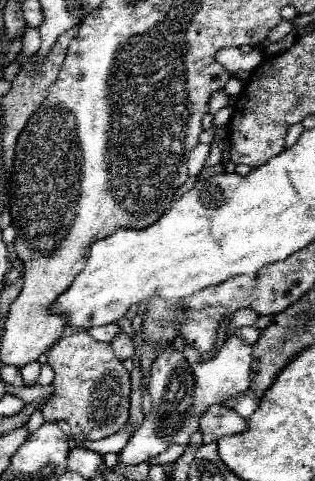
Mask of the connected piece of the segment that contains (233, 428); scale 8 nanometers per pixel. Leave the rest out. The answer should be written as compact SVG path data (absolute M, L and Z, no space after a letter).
M210 407L208 415L200 419L200 431L204 435L204 443L212 443L224 435L238 435L248 431L248 421L242 419L236 411L224 411L224 407Z

